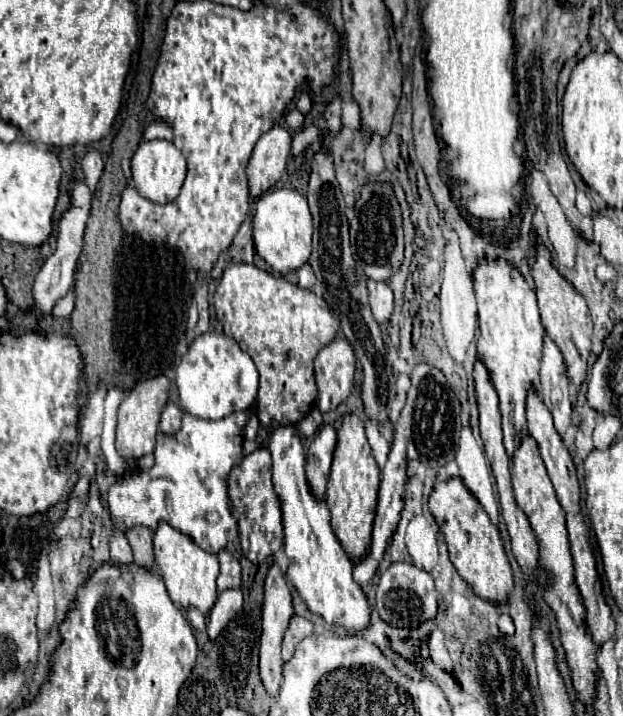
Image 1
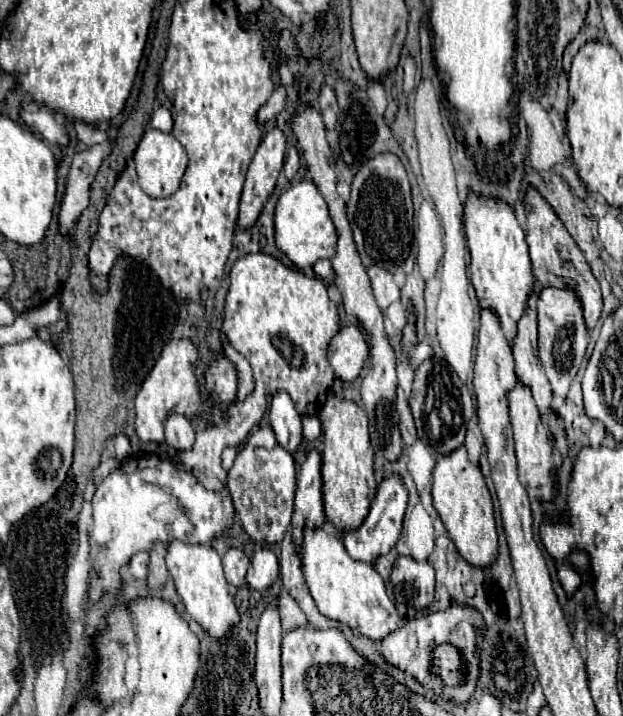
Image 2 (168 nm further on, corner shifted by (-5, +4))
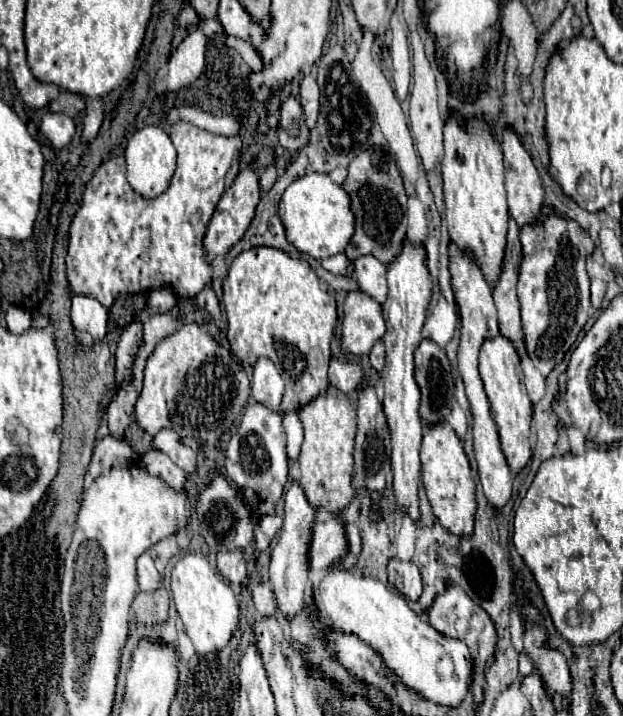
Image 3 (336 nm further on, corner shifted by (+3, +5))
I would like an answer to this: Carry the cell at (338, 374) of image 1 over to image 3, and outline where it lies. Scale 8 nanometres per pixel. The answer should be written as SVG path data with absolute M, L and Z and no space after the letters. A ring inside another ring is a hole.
M362 291L348 293L344 301L344 319L340 335L340 351L350 355L368 355L372 345L384 335L386 325L380 303Z

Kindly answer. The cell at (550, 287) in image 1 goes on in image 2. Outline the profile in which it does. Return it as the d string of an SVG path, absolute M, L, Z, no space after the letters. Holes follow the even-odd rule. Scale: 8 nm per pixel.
M528 188L524 192L522 198L524 206L526 206L526 244L530 248L530 258L532 258L532 266L534 266L534 274L536 280L540 282L540 286L556 286L556 288L576 288L582 306L584 306L584 318L588 328L594 328L594 324L600 318L602 312L602 292L600 292L600 284L594 278L584 252L578 248L578 244L574 242L574 238L568 234L566 226L562 224L562 220L556 216L554 208L544 200L544 196L536 190L536 188Z

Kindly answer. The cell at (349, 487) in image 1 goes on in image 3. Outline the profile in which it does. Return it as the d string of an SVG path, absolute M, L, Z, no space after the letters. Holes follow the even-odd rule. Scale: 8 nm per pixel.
M328 387L298 413L304 425L304 443L298 457L302 489L314 509L326 509L328 513L338 515L354 499L352 455L356 439L356 409L344 393L340 393L336 387Z

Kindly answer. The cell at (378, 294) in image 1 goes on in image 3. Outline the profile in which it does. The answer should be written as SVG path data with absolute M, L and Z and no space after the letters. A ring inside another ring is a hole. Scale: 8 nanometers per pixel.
M358 257L354 261L356 281L364 293L368 293L372 299L376 299L380 305L384 305L388 297L388 285L386 285L386 267L380 265L374 257Z

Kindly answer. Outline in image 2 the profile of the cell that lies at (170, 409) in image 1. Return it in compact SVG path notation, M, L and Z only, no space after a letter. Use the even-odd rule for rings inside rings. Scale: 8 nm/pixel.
M170 414L166 420L166 444L182 452L182 450L192 450L194 440L196 438L192 424L180 414Z

